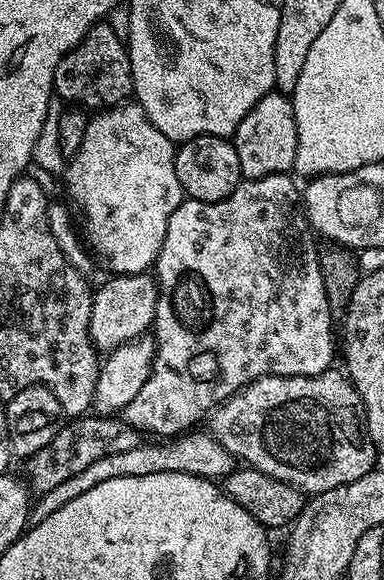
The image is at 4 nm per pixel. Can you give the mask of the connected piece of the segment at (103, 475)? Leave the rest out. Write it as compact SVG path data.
M186 431L168 442L153 442L157 444L143 442L135 450L123 450L119 454L97 458L95 462L91 462L91 466L87 466L87 470L79 470L79 474L67 478L67 482L59 482L59 486L40 493L30 509L30 523L34 525L43 518L51 518L51 514L55 514L55 510L63 510L67 502L79 498L79 494L87 494L87 490L99 486L99 482L108 482L111 478L143 478L143 474L163 474L164 472L182 472L206 478L228 476L235 467L234 457L230 456L227 449L214 436L210 436L208 431L197 431Z

